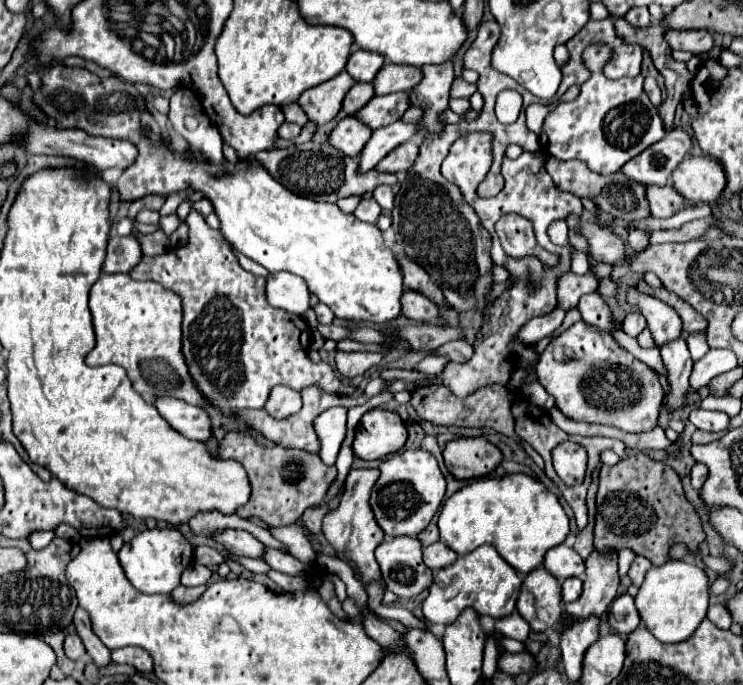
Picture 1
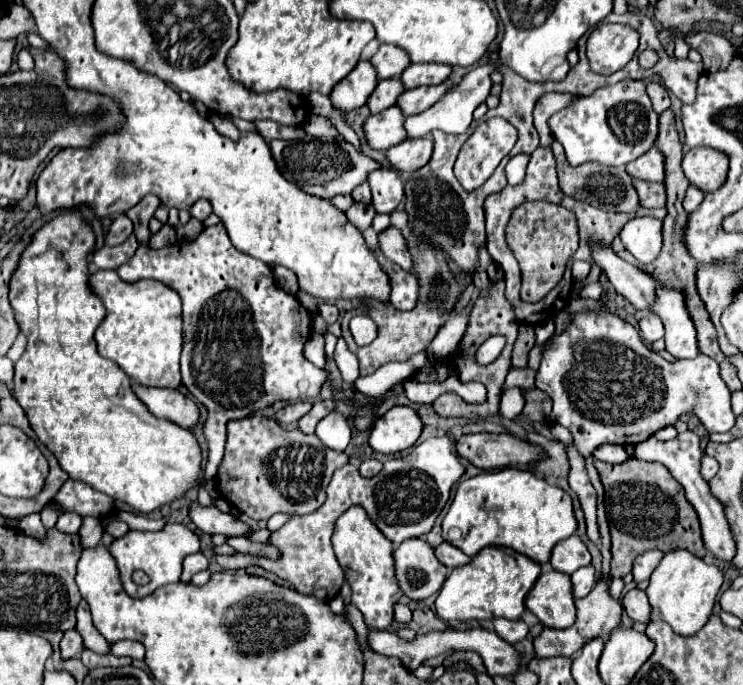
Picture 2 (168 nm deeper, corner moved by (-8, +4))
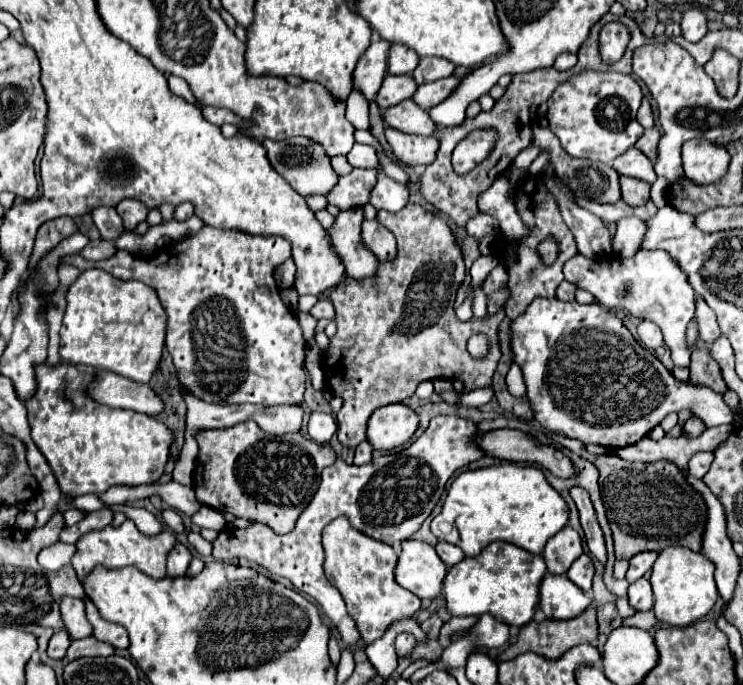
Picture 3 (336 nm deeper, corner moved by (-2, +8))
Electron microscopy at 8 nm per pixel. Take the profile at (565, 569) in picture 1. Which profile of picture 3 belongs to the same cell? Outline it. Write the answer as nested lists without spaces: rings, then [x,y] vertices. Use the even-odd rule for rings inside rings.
[[[565,526],[561,532],[557,532],[557,536],[553,536],[543,550],[549,574],[565,574],[581,554],[581,538],[571,526]]]

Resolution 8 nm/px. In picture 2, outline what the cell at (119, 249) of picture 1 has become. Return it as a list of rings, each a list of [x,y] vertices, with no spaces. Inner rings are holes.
[[[131,234],[119,246],[103,246],[101,250],[97,250],[95,256],[93,256],[93,262],[101,270],[117,270],[121,264],[125,264],[125,262],[129,262],[133,258],[133,254],[135,254],[137,248],[139,248],[139,242]]]

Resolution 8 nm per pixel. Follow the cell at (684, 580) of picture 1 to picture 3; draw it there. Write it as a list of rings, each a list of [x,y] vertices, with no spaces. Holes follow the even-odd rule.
[[[681,546],[661,550],[657,562],[653,564],[653,574],[651,574],[651,584],[655,594],[655,606],[653,606],[655,616],[663,624],[671,626],[689,626],[707,616],[707,612],[715,606],[719,598],[713,572],[715,564],[707,560],[701,552],[693,552]]]

